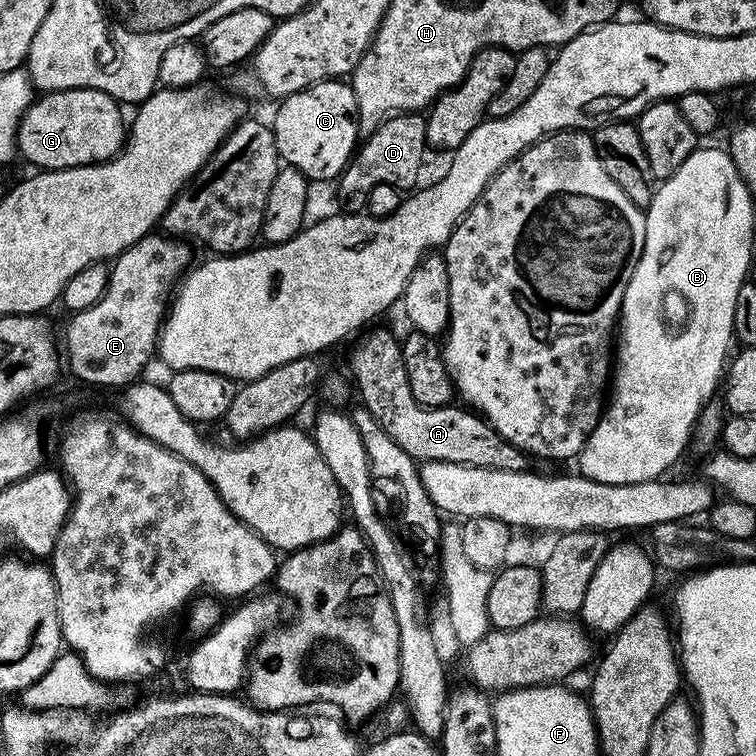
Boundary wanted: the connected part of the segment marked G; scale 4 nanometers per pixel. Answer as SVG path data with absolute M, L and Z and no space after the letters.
M68 88L65 92L49 92L41 95L20 117L16 126L16 147L19 155L37 169L77 168L83 164L98 164L113 159L126 143L126 120L116 113L118 101L110 94L93 88Z

